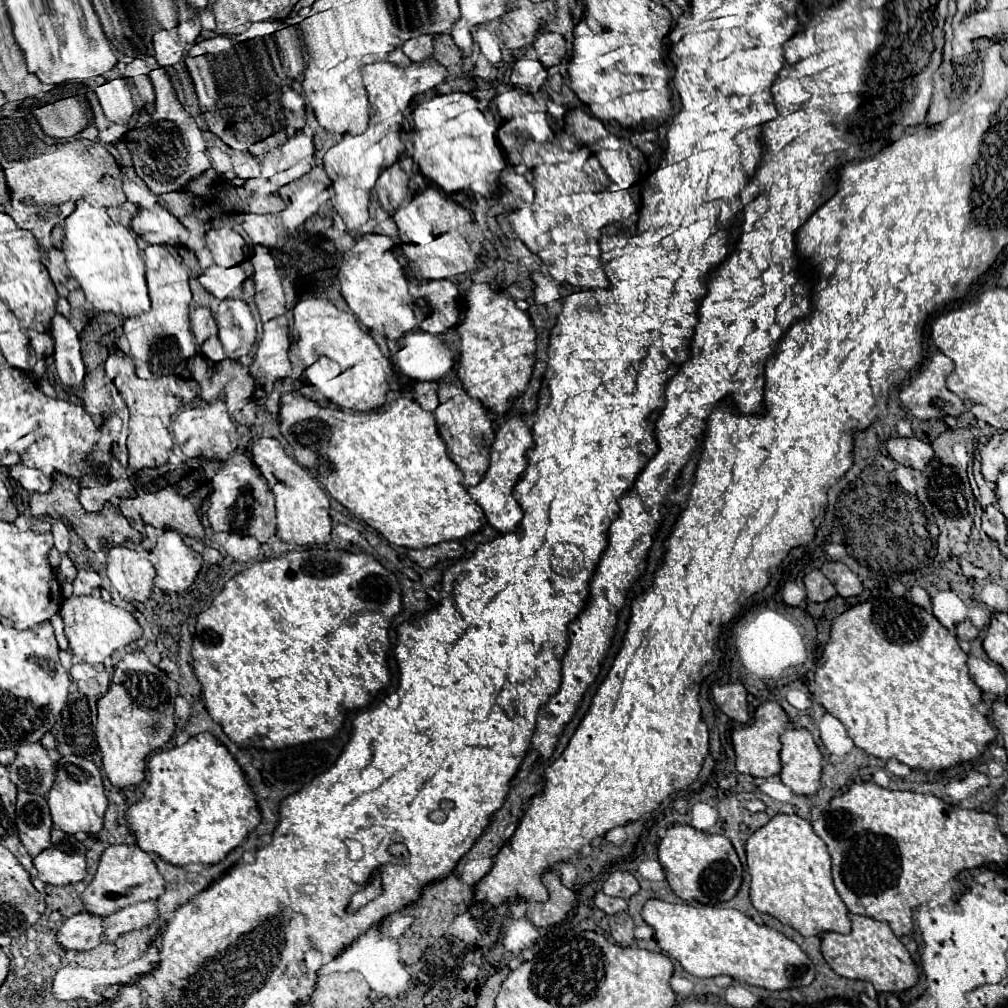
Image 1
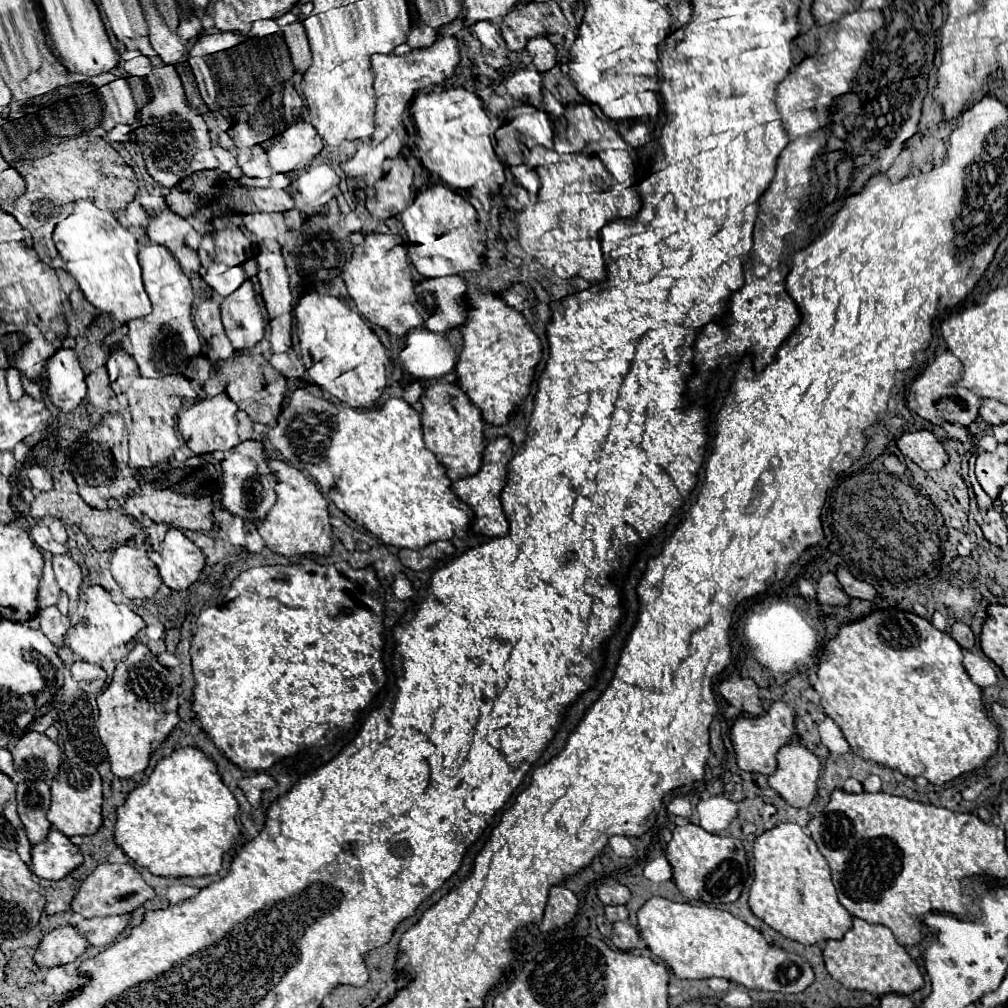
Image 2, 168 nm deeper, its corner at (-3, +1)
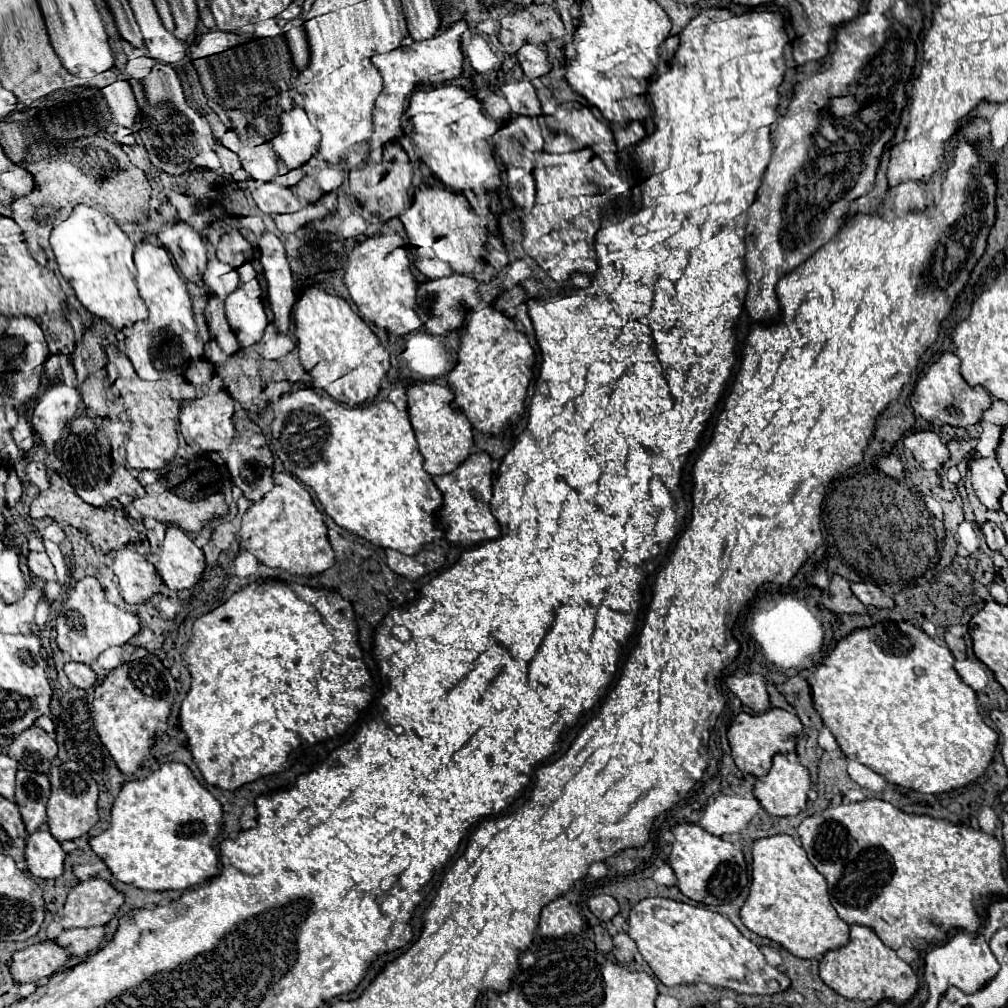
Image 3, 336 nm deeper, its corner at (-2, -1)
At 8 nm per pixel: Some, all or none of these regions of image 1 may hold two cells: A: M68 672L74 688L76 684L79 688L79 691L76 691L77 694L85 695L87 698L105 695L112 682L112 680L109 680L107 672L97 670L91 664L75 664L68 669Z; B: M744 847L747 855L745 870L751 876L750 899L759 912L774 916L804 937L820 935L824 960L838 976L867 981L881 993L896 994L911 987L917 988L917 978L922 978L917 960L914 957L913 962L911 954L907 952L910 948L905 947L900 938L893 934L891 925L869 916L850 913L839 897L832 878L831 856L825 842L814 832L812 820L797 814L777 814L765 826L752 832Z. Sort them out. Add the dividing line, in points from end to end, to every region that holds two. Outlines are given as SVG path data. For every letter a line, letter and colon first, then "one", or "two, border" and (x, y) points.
A: one
B: two, border (850, 913), (851, 928), (847, 933), (825, 931), (821, 936)

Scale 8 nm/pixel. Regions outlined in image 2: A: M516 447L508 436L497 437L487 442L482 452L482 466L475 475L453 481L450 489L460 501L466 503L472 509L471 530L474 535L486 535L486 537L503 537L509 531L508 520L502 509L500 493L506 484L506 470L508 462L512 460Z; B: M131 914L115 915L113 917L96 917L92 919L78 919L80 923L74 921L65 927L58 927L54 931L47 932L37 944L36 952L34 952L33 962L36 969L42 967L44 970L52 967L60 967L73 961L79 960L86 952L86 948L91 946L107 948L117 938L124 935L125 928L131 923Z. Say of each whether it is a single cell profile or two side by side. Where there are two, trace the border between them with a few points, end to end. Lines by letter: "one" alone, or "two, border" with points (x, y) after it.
A: one
B: two, border (72, 923), (76, 931), (89, 945)

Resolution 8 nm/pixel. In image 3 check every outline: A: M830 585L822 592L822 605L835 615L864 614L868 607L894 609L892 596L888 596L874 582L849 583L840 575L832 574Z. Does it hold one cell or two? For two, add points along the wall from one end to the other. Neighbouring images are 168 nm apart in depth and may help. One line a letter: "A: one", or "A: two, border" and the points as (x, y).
A: two, border (850, 583), (850, 590), (868, 606)

